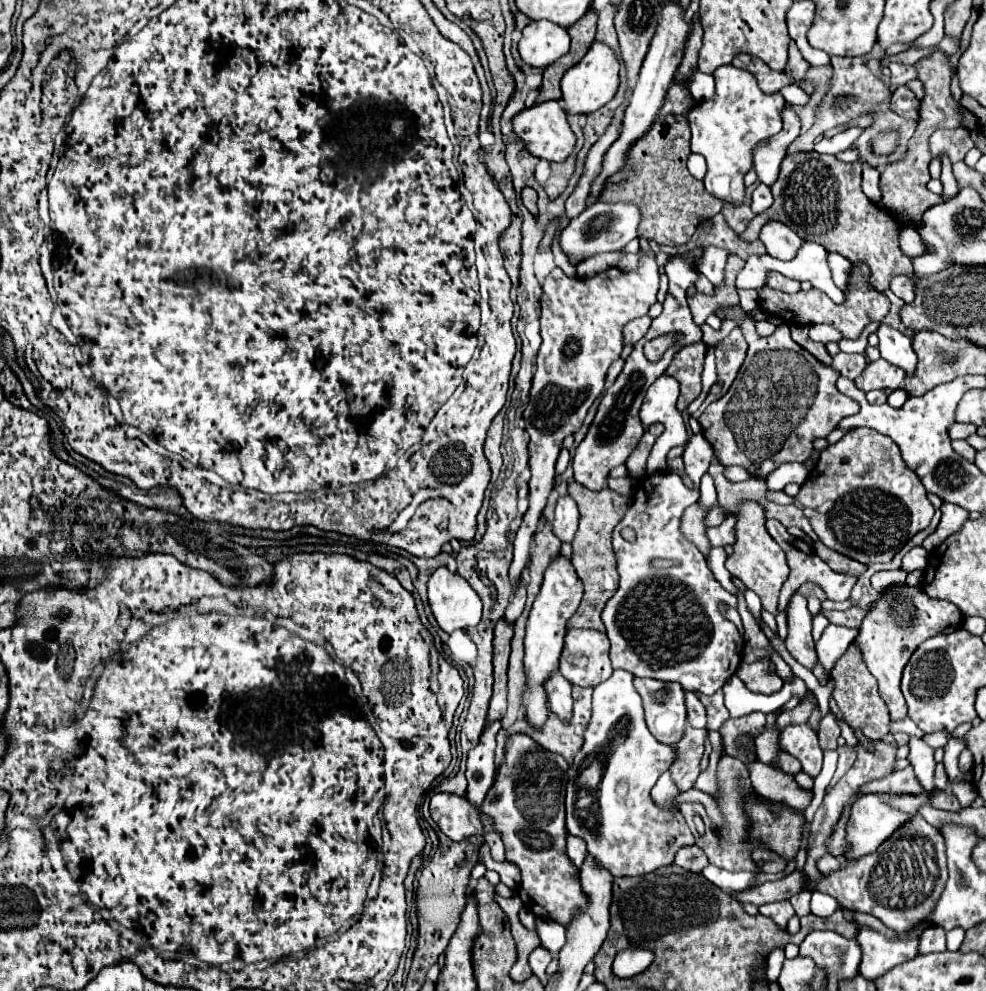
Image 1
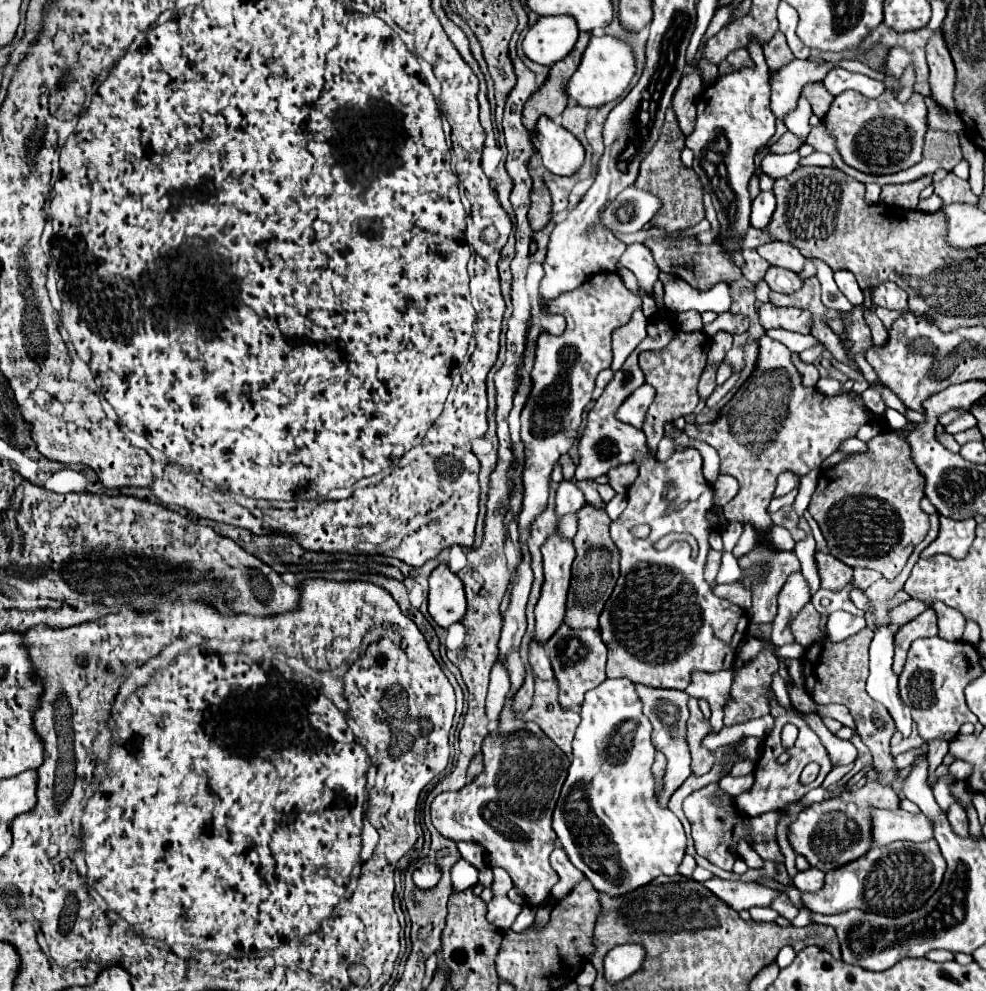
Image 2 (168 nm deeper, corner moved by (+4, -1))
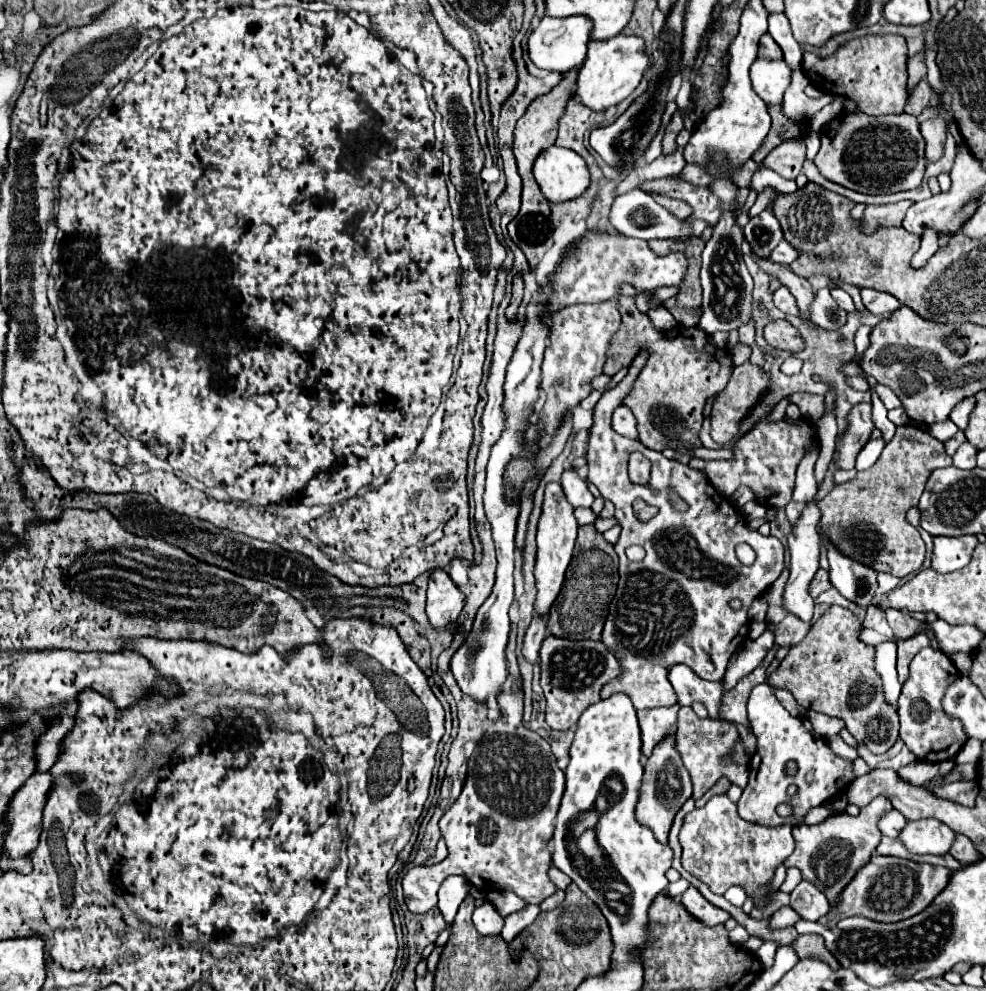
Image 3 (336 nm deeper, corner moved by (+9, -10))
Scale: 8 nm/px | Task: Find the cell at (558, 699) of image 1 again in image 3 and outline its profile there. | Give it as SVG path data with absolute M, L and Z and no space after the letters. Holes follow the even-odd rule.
M534 615L530 627L528 627L526 635L524 635L524 647L522 647L522 655L524 655L524 659L528 663L532 663L532 665L540 663L538 651L540 651L540 645L544 641L544 637L546 637L546 621Z

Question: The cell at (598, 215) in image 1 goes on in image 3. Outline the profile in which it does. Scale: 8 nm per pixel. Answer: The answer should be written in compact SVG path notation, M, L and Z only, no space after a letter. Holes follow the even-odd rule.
M632 189L632 191L618 195L614 199L612 211L610 211L610 225L626 237L636 237L636 239L644 239L644 241L650 241L650 239L688 239L692 235L686 221L678 221L674 215L670 215L664 207L660 207L642 189Z

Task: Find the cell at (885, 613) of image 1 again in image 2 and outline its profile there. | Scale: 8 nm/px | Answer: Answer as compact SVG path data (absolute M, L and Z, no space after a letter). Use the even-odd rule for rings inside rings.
M931 608L925 610L923 614L919 614L917 618L913 618L911 622L907 622L905 626L901 626L899 632L897 632L897 640L895 640L893 670L895 672L903 670L907 650L909 650L913 640L925 638L925 636L935 636L935 634L937 634L937 616L935 616L935 612Z

